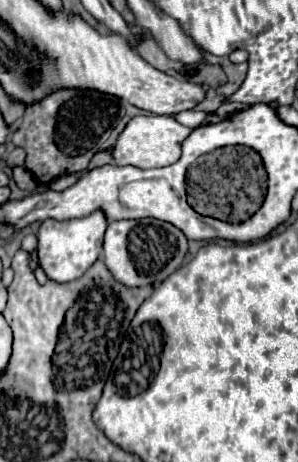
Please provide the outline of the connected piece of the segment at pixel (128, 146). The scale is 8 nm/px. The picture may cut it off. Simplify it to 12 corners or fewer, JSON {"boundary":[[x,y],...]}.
{"boundary":[[135,116],[111,148],[117,166],[175,164],[191,128]]}

